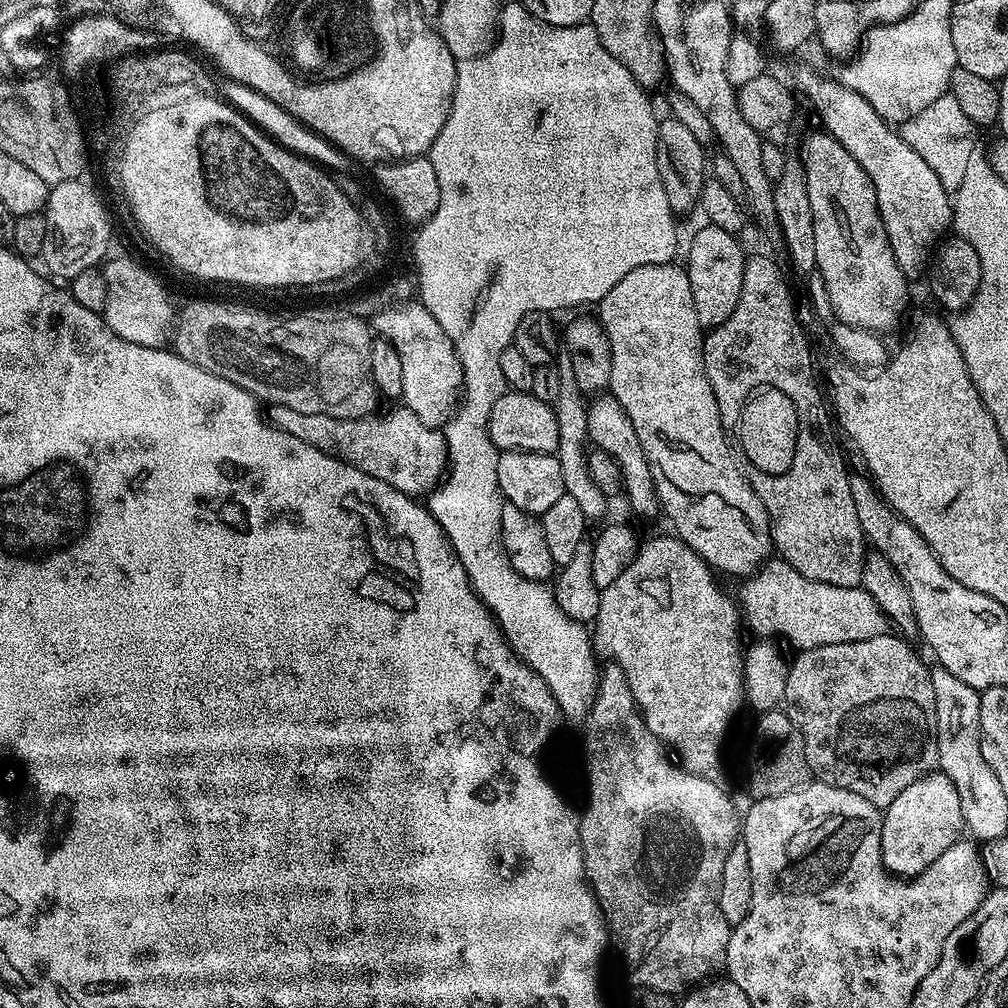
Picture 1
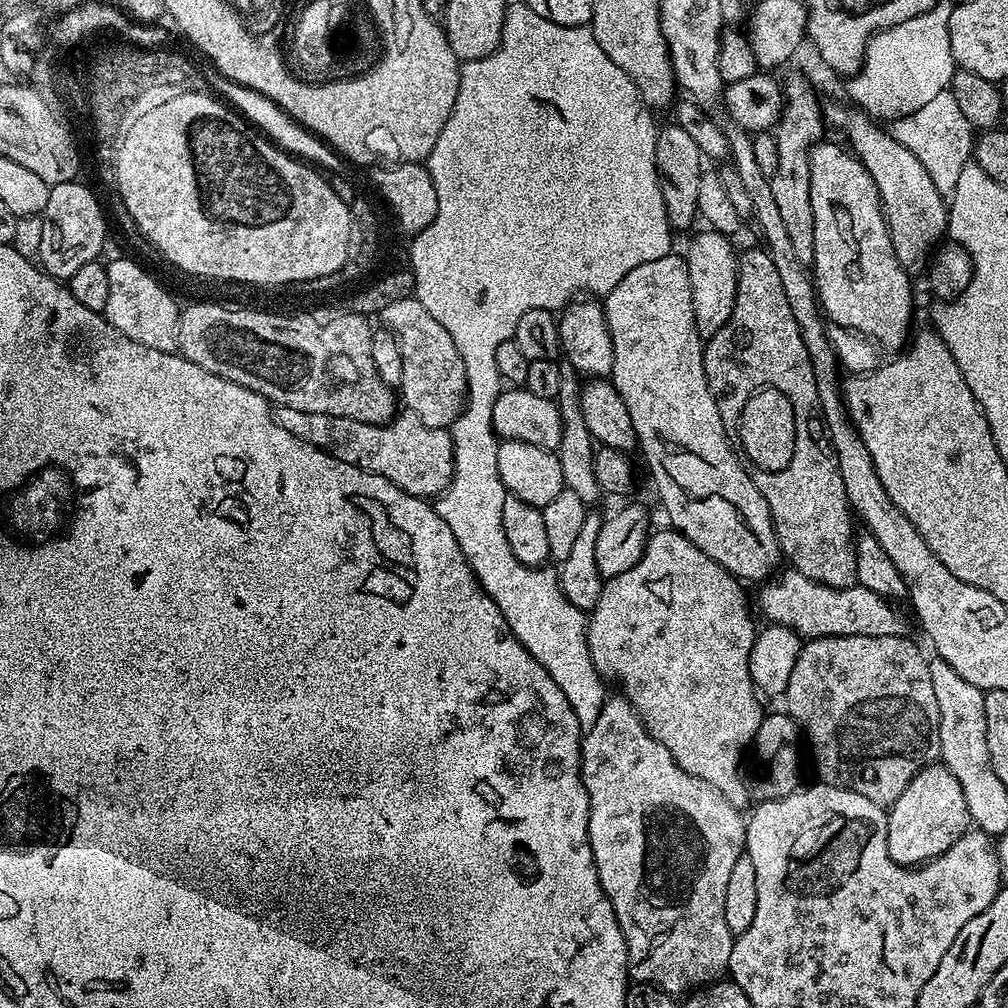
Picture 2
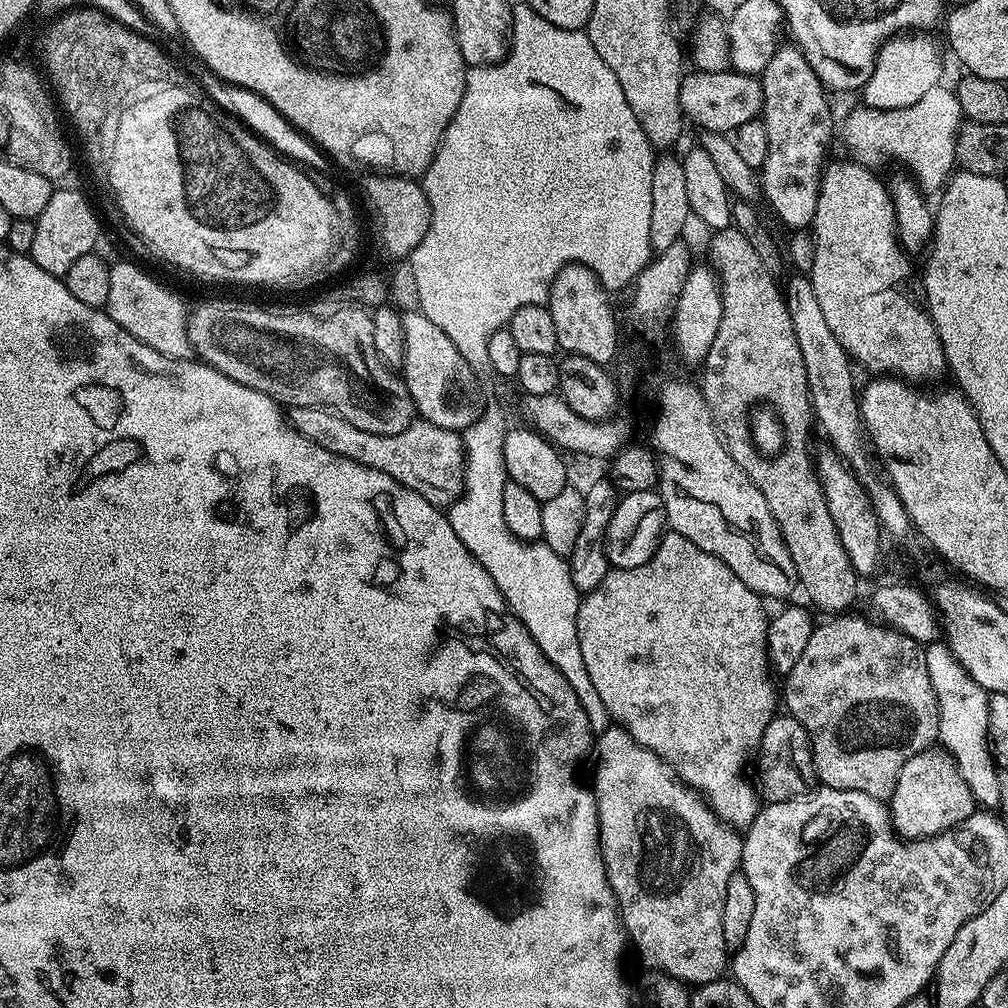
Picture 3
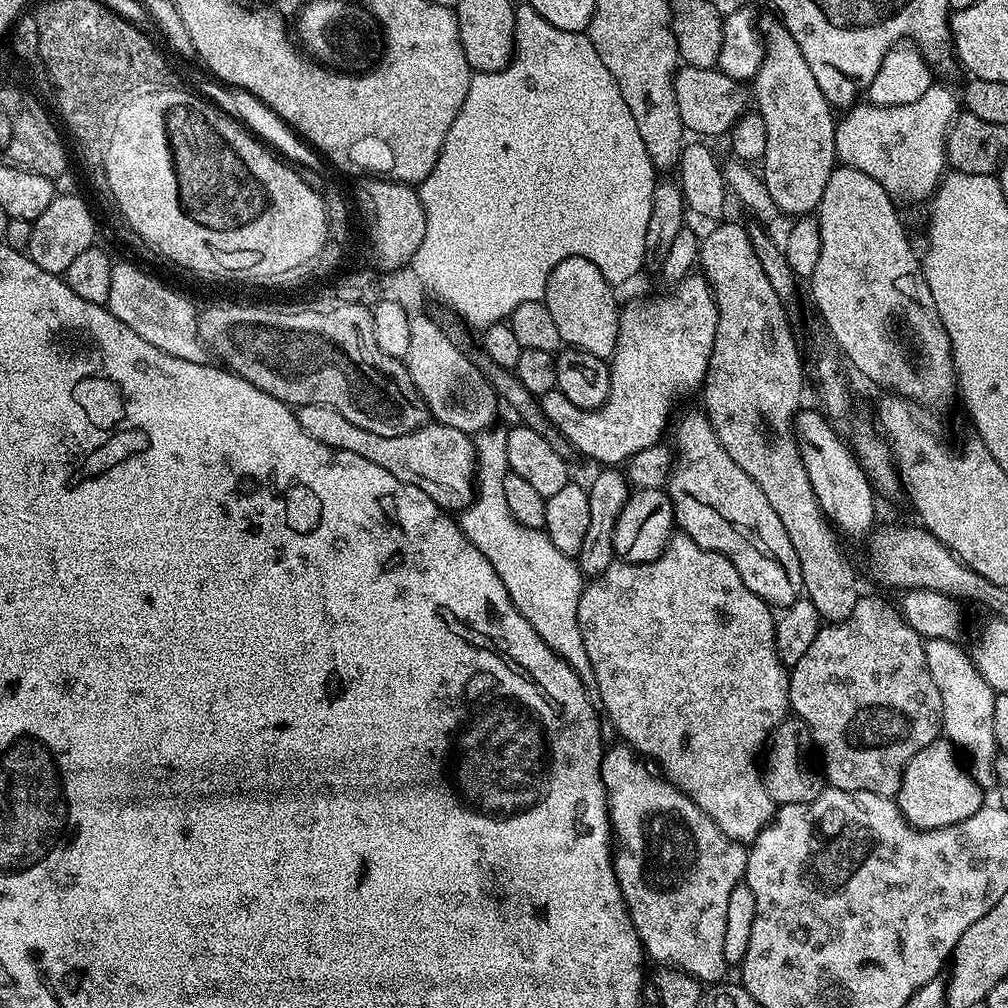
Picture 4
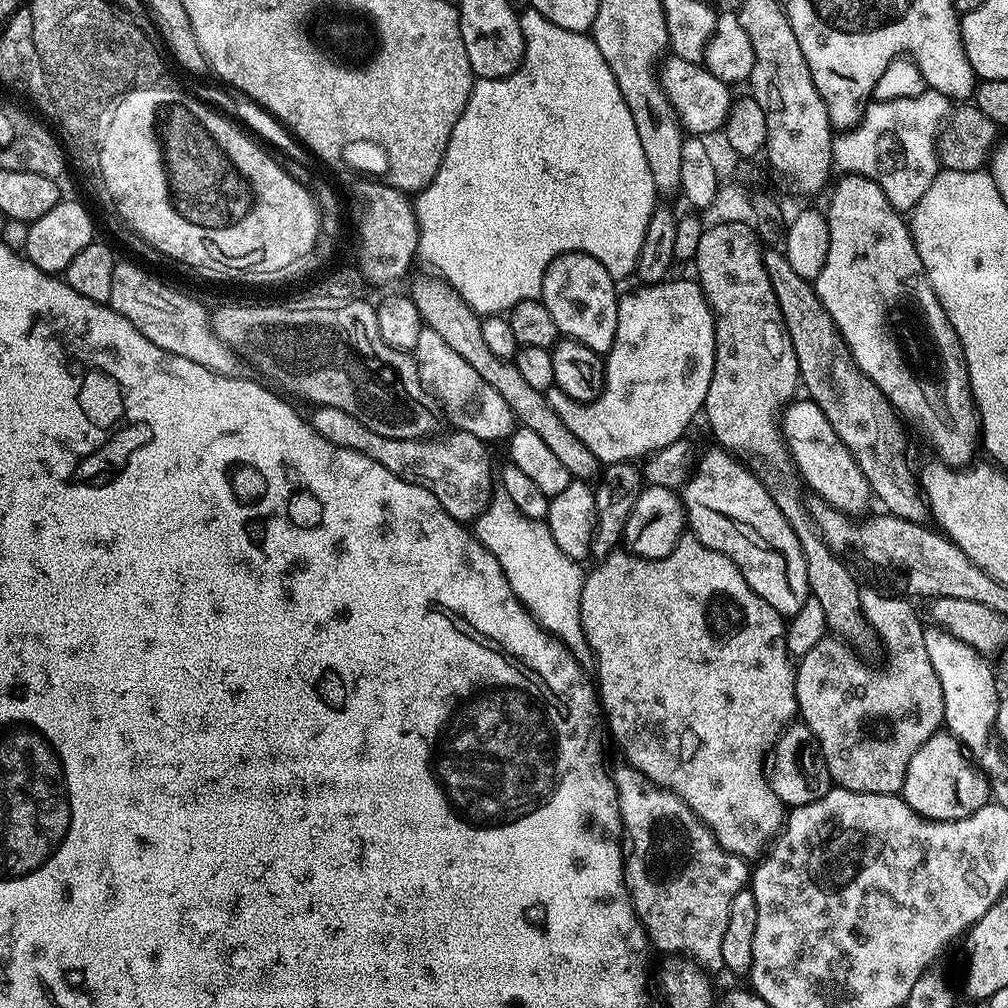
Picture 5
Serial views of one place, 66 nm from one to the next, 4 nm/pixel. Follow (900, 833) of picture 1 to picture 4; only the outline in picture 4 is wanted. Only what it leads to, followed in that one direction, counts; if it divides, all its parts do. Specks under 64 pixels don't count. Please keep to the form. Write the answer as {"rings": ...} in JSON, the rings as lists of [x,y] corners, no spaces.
{"rings":[[[947,739],[930,742],[906,766],[902,774],[902,786],[894,799],[900,805],[900,813],[913,828],[945,828],[970,818],[985,807],[985,789],[972,777],[967,767],[960,765],[957,749]]]}

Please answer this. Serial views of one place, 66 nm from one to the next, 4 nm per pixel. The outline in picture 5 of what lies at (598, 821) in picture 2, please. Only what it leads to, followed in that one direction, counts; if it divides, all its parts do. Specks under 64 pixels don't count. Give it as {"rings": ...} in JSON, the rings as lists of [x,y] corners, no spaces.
{"rings":[[[624,767],[615,769],[614,779],[620,799],[620,821],[626,833],[626,844],[627,840],[629,844],[624,861],[624,877],[636,914],[643,921],[655,951],[657,948],[663,954],[687,954],[702,968],[715,974],[724,968],[722,938],[726,935],[726,922],[730,922],[730,902],[734,902],[734,894],[741,892],[749,883],[749,861],[727,852],[716,841],[716,835],[673,792],[659,788],[637,768]]]}

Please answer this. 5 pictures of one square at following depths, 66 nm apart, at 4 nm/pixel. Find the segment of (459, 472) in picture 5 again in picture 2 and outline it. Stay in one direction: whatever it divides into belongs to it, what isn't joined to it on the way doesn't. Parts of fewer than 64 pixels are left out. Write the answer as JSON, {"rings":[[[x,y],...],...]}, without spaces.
{"rings":[[[277,407],[274,418],[282,430],[294,434],[294,438],[302,438],[302,442],[310,442],[310,446],[318,446],[326,454],[338,458],[342,462],[350,462],[350,466],[358,466],[370,474],[378,474],[403,492],[421,498],[436,498],[445,492],[452,480],[454,470],[454,450],[452,449],[452,433],[448,428],[431,428],[418,418],[418,414],[407,410],[393,416],[391,424],[367,424],[354,418],[342,418],[334,414],[306,414],[306,410],[290,410]]]}

